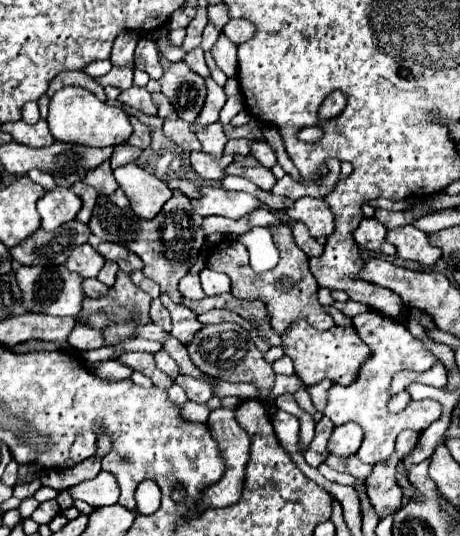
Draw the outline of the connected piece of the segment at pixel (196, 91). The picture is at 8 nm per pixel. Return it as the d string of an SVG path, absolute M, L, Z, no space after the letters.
M162 57L162 67L164 67L164 75L160 77L162 93L170 99L178 117L182 117L188 123L194 123L194 117L198 117L206 97L204 79L196 75L192 69L188 69L188 65L184 65L182 61L170 63Z

